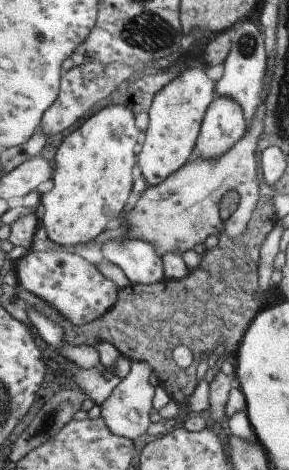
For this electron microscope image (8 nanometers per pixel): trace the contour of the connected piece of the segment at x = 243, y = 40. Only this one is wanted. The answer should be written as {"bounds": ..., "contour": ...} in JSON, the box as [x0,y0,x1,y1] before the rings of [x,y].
{"bounds":[214,21,266,133],"contour":[[[242,21],[236,27],[232,27],[230,31],[230,41],[232,47],[224,59],[224,67],[222,67],[222,77],[218,81],[214,81],[214,87],[218,91],[220,97],[232,97],[244,111],[244,121],[246,121],[246,133],[258,113],[258,107],[266,101],[264,95],[264,73],[266,73],[266,55],[264,55],[264,39],[262,33],[258,31],[258,27],[250,21]]]}

